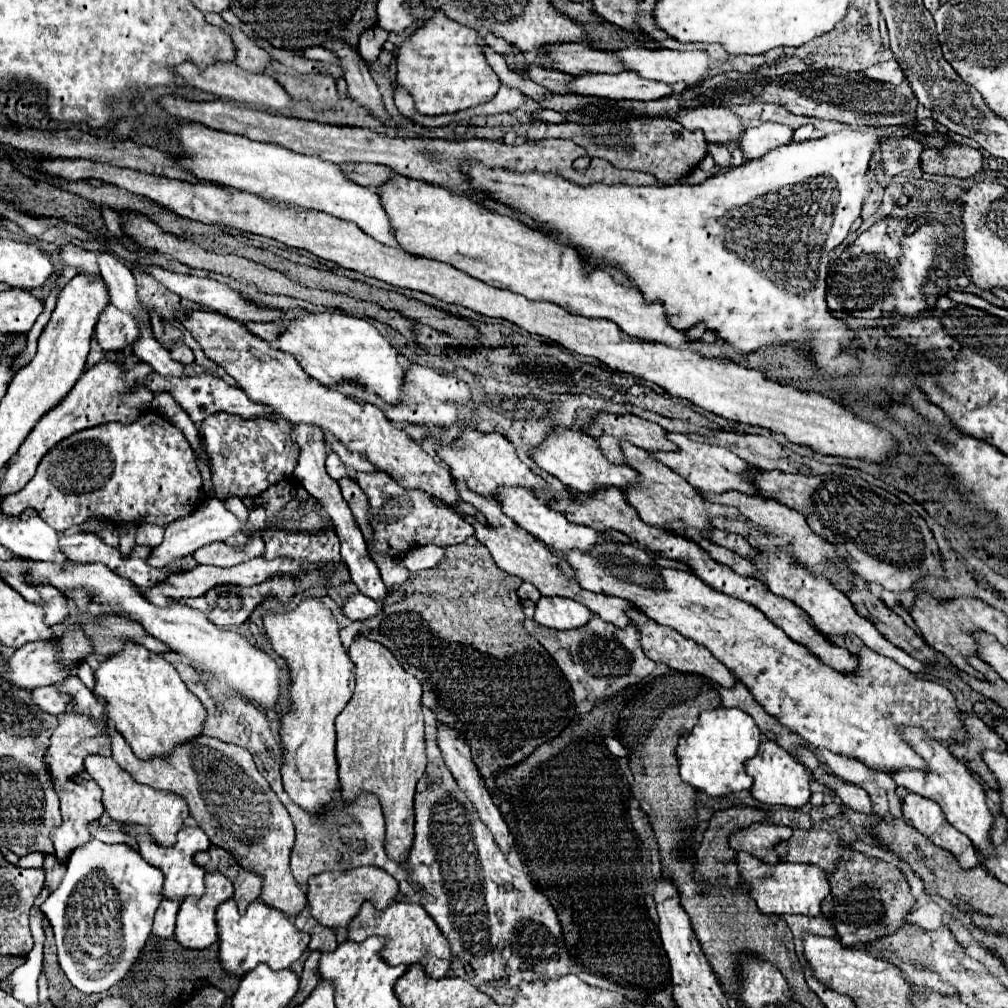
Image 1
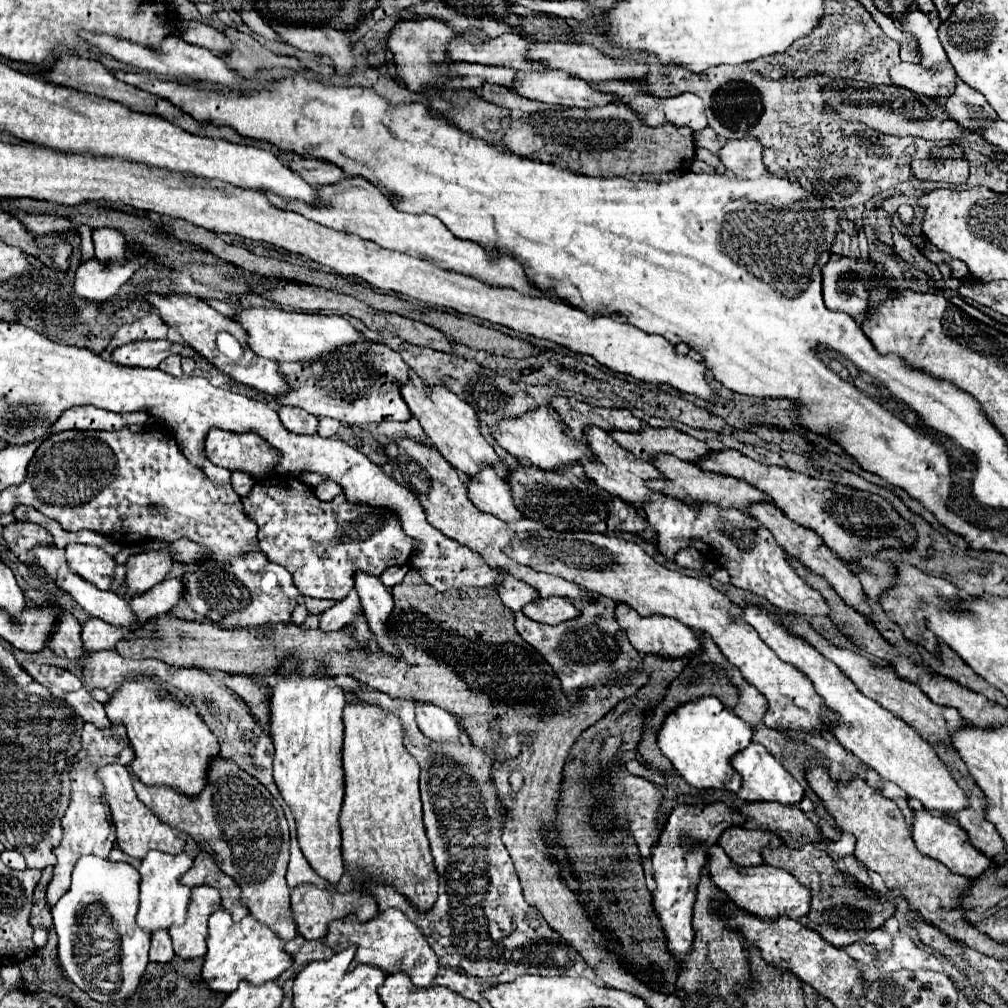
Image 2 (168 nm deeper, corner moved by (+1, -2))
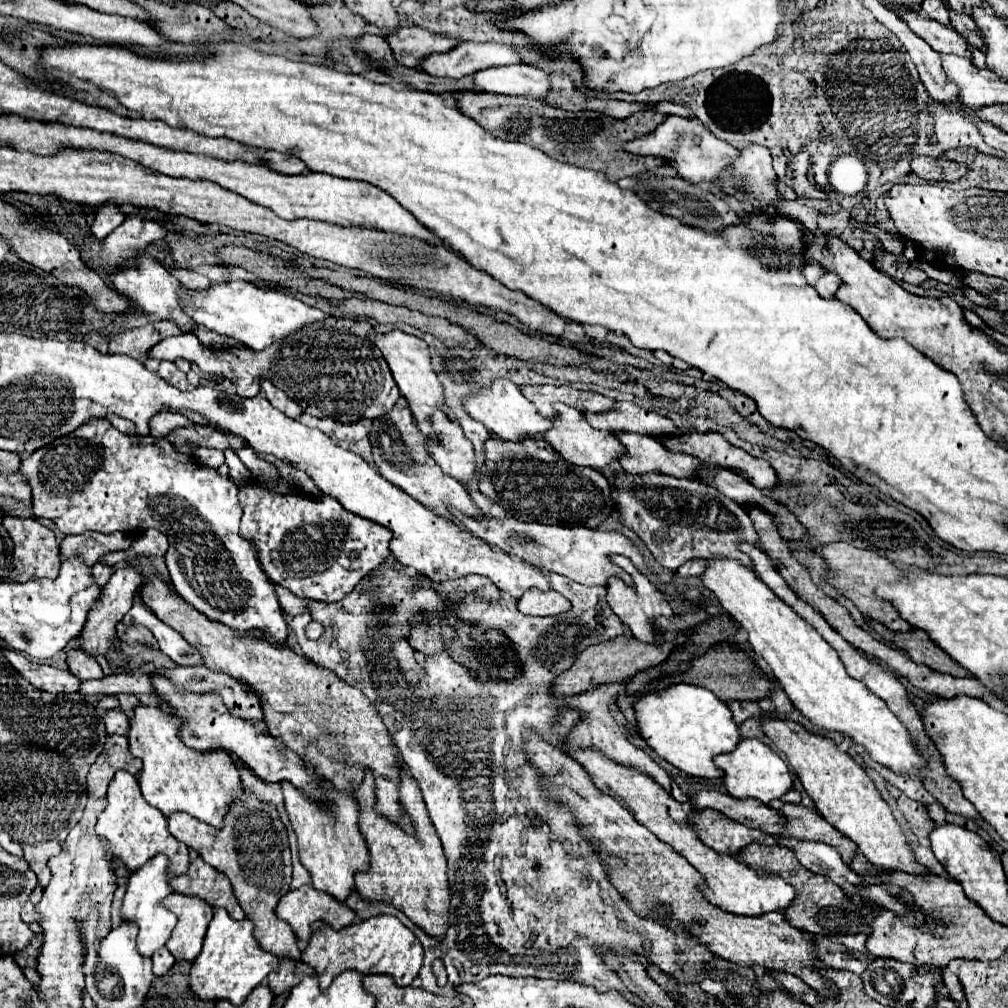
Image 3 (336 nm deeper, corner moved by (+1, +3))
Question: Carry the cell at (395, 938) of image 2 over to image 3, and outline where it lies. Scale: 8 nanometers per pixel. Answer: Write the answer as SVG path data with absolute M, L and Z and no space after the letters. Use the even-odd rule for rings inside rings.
M376 915L366 921L352 923L340 931L332 929L326 921L314 923L314 933L310 943L302 951L302 959L316 969L322 991L326 991L332 979L346 969L356 969L364 975L388 973L388 975L394 975L400 987L406 987L420 973L424 949L420 941L416 939L416 935L404 923L400 923L400 919L392 915Z

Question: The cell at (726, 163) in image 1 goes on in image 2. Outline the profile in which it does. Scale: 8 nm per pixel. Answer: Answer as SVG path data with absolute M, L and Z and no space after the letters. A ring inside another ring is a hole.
M704 128L704 130L700 130L700 132L692 132L692 138L694 138L694 144L696 144L696 146L706 148L706 150L710 150L712 154L718 154L720 148L722 148L712 128Z

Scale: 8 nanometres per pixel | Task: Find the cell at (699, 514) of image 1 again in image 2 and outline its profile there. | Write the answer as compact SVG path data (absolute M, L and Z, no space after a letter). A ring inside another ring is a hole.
M586 426L584 436L586 436L586 442L588 442L590 452L598 458L598 462L580 462L582 468L586 470L586 476L588 476L592 482L596 482L602 490L606 490L606 492L622 498L624 502L630 502L630 504L636 504L636 506L644 506L644 500L646 500L646 498L650 496L650 492L652 492L652 490L648 490L648 488L644 486L644 482L646 482L646 480L662 478L662 476L658 474L658 470L656 470L650 462L640 460L640 458L636 458L634 454L630 454L628 450L624 450L620 444L616 444L616 442L612 440L612 436L610 436L606 430L602 430L602 428L598 428L598 426Z

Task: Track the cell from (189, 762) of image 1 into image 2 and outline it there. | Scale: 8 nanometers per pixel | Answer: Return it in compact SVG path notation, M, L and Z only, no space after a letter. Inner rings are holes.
M214 758L208 772L208 784L196 798L186 798L162 786L144 786L138 778L134 778L134 788L140 802L148 806L160 822L186 832L202 850L214 856L218 868L232 876L242 888L240 900L258 922L270 926L284 942L298 936L290 910L290 888L286 884L290 858L288 822L282 806L258 780L234 762Z

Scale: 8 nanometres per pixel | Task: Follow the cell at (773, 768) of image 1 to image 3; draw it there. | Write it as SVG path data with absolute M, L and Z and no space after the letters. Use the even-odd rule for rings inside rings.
M742 739L738 743L738 749L734 749L732 753L724 753L714 757L714 763L726 773L724 775L724 785L728 789L728 793L736 799L758 799L766 805L770 805L772 801L780 799L782 795L786 795L792 789L792 775L788 765L762 741L758 739Z

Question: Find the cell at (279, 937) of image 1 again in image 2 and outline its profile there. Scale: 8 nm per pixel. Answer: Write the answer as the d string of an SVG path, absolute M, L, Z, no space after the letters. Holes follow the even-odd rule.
M224 908L216 910L208 922L206 942L208 952L204 956L202 980L212 992L230 994L238 988L240 980L246 980L250 984L276 980L282 972L286 972L292 966L292 956L284 950L284 942L268 926L260 924L250 914L240 922L232 922L230 914Z

